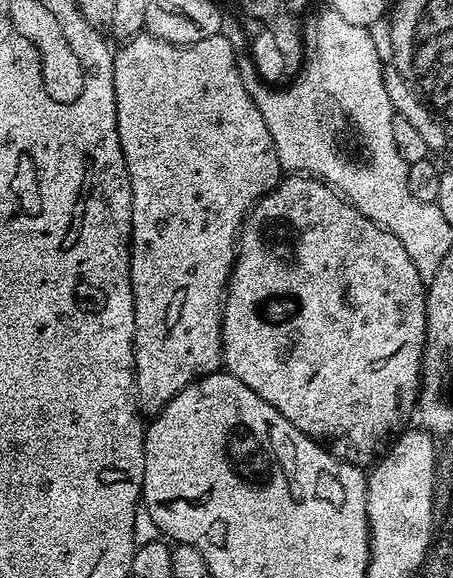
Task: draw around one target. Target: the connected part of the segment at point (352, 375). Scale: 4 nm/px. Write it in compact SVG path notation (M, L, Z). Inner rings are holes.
M288 174L276 187L261 196L252 206L252 211L244 217L240 225L236 245L236 263L228 278L228 290L224 293L224 312L220 316L220 333L226 371L238 378L262 402L270 402L286 422L293 424L302 434L306 434L317 444L324 445L339 460L346 460L357 466L375 465L406 428L409 427L408 415L413 415L418 404L422 387L422 361L428 319L426 318L426 280L418 274L406 246L394 238L394 234L378 226L366 214L362 214L350 201L344 199L330 184L317 180L307 174Z

